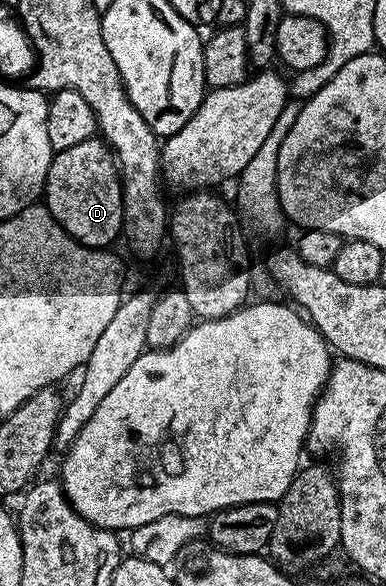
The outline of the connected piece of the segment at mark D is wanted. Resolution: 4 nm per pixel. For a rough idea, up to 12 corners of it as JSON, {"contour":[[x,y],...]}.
{"contour":[[102,137],[52,157],[45,205],[82,246],[123,229],[119,164]]}

